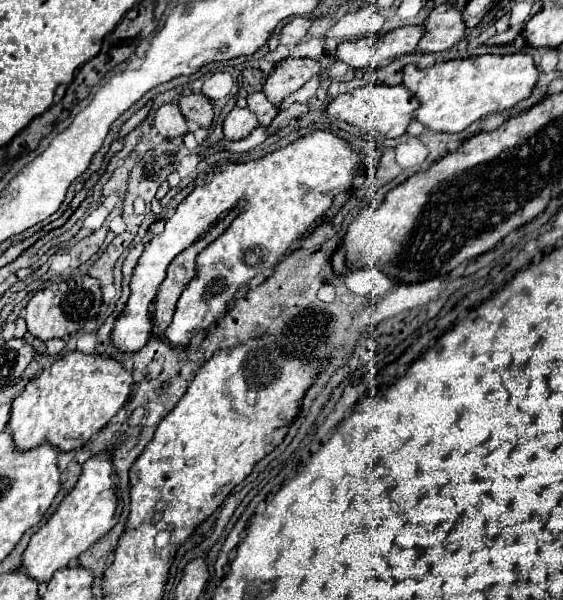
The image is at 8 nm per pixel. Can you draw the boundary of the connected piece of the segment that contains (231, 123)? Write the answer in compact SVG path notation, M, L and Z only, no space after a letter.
M233 107L229 115L225 117L225 139L227 141L239 141L245 139L255 127L259 125L255 113L251 113L247 107Z

